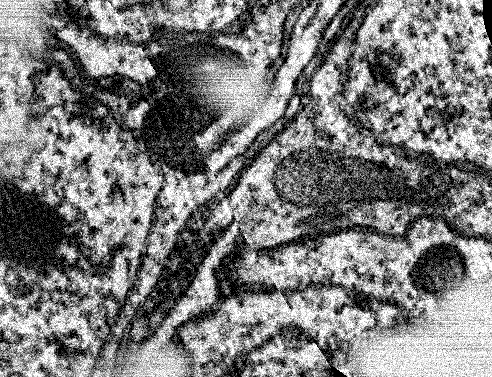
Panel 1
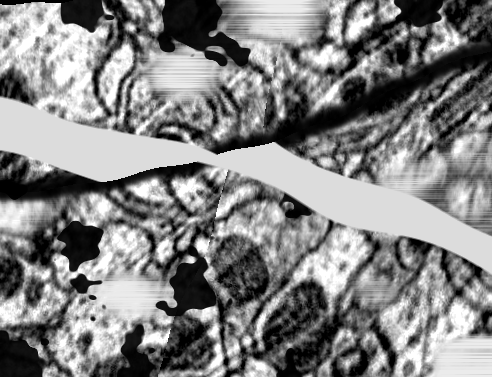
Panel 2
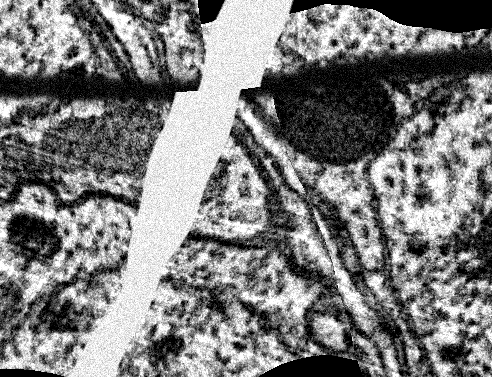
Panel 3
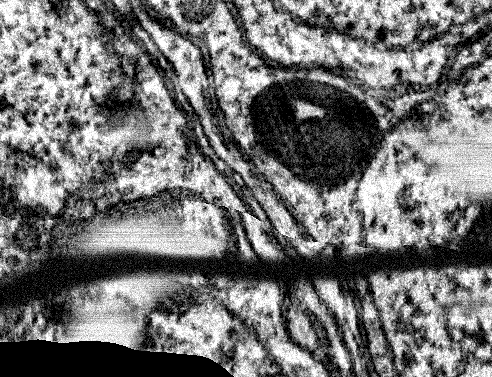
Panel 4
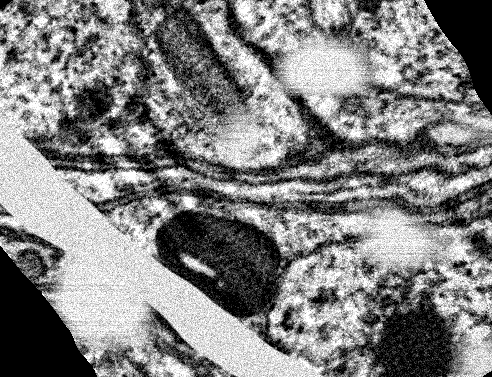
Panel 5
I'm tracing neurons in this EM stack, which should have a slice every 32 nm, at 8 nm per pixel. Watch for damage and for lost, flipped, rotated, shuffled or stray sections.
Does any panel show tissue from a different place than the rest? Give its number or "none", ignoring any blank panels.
2

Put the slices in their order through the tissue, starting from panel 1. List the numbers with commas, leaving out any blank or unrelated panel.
1, 3, 5, 4

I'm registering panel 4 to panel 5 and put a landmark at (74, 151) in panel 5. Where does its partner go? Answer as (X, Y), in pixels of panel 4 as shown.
(146, 61)

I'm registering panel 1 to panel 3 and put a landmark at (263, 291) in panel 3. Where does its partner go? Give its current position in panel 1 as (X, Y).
(243, 335)

